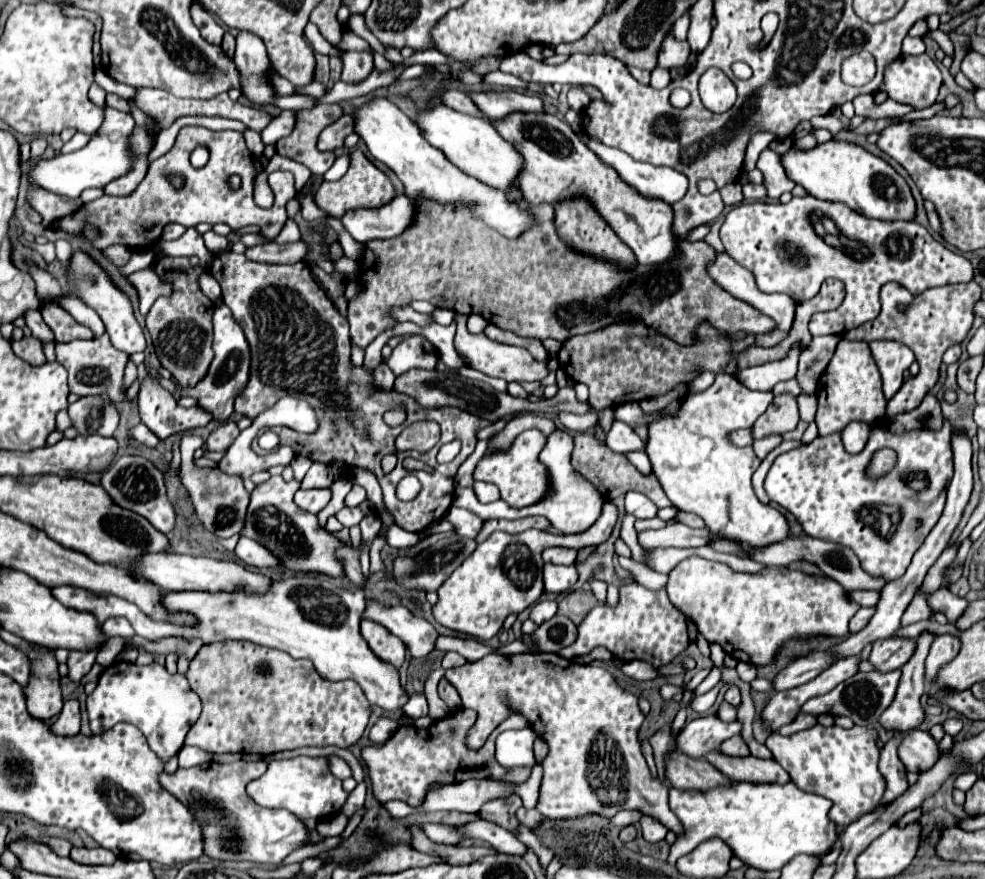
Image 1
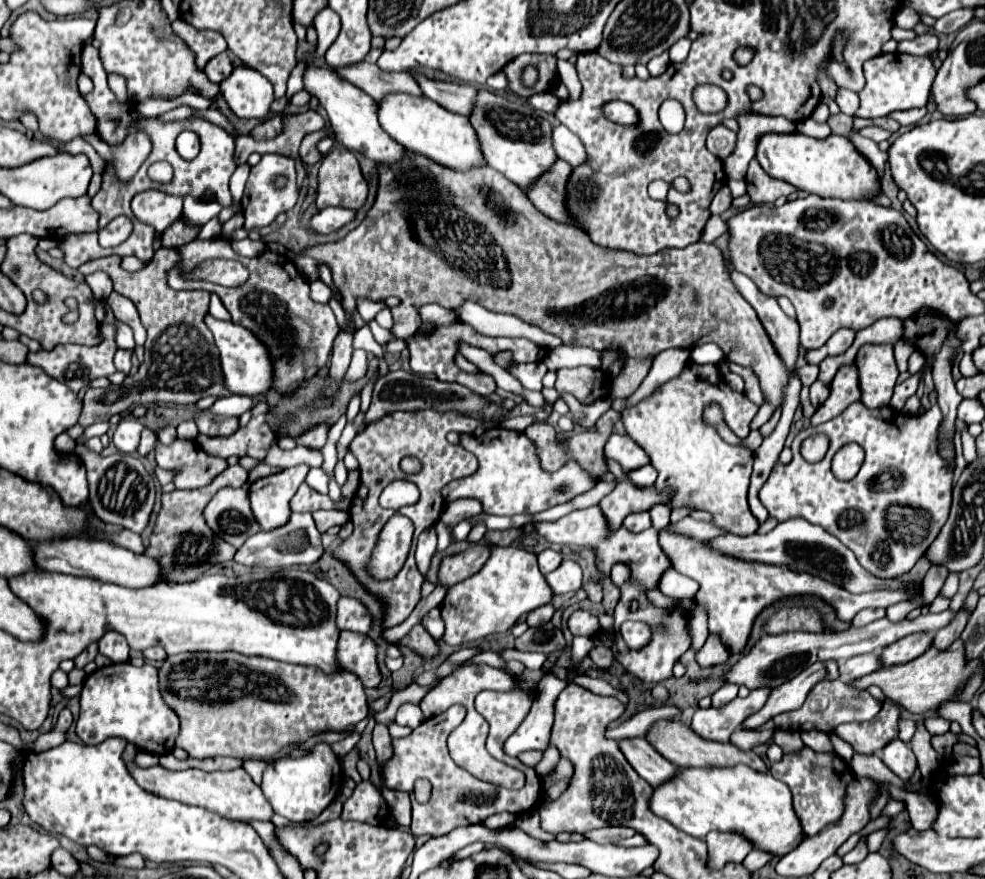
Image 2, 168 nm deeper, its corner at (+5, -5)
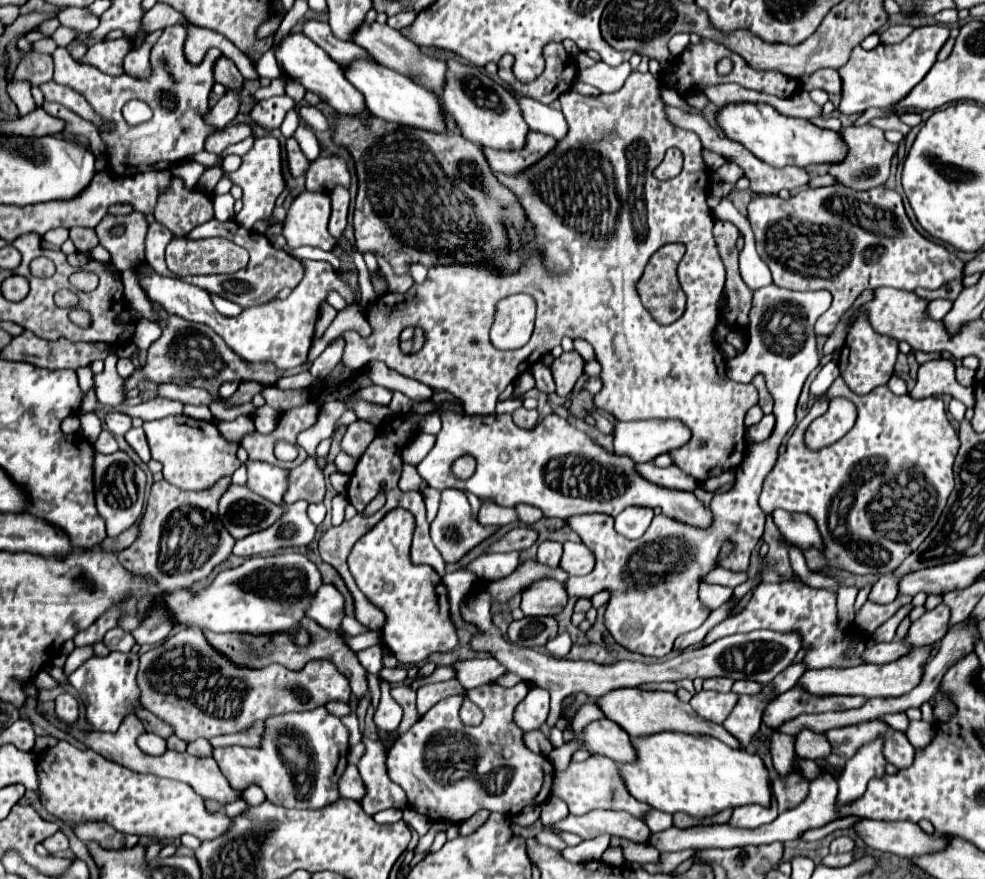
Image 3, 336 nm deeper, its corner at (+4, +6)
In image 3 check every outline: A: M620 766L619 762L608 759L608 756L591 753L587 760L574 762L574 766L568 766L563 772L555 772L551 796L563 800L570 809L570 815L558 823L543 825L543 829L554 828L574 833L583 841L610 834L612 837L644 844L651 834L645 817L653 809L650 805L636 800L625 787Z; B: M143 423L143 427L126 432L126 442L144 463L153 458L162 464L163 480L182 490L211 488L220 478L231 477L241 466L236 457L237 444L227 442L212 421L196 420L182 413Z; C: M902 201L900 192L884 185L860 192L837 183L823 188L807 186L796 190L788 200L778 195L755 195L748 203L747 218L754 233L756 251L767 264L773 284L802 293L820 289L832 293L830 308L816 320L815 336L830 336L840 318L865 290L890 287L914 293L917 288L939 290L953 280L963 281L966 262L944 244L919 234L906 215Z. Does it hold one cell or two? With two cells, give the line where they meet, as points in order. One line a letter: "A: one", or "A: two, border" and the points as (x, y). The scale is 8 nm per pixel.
A: two, border (570, 815), (583, 814), (591, 809), (600, 808), (623, 810), (644, 820)
B: two, border (143, 427), (146, 442), (151, 457)
C: one

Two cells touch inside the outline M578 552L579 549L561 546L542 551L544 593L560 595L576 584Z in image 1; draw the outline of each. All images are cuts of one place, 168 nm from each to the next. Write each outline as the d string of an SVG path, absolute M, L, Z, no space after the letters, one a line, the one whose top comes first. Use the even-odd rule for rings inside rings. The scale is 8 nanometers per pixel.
M553 546L542 551L543 563L569 566L577 563L579 549Z
M543 563L544 593L562 594L568 588L572 588L579 578L575 564L565 566L551 563Z

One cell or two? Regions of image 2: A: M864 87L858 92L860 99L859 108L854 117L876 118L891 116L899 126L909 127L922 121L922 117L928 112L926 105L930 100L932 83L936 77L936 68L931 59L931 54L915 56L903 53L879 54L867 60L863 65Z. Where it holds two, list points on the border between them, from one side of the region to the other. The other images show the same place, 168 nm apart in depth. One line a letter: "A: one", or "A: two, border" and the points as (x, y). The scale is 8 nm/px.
A: two, border (925, 107), (896, 110), (890, 115)

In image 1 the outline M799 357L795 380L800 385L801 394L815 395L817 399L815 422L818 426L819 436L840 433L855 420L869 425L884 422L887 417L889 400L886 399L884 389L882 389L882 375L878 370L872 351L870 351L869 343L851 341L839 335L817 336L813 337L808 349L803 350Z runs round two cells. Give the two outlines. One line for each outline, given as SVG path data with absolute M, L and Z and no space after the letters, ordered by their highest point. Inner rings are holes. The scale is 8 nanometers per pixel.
M839 335L813 337L808 349L800 354L795 380L800 385L801 394L815 395L820 375L828 367L840 339Z
M841 336L828 367L820 375L815 392L817 399L815 422L819 436L840 433L855 420L869 425L884 422L889 400L886 399L882 386L882 375L870 351L869 343L851 341Z

